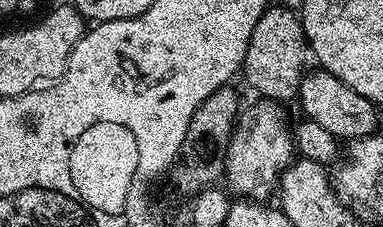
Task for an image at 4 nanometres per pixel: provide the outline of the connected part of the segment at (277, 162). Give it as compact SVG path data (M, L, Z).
M258 102L252 108L244 107L238 117L235 130L231 134L227 146L227 167L225 169L225 184L232 193L238 194L243 198L250 198L255 202L263 202L268 198L267 195L274 193L277 188L277 181L282 176L287 165L292 163L293 155L296 151L292 129L287 129L287 120L283 117L284 105L279 102Z

